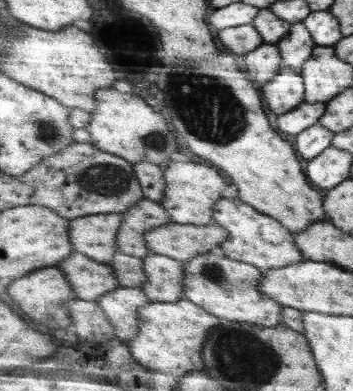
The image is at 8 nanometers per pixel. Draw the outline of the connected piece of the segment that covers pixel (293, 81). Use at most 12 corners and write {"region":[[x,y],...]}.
{"region":[[281,67],[261,87],[265,108],[278,117],[304,101],[302,73]]}

